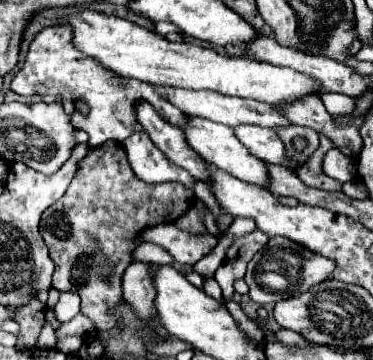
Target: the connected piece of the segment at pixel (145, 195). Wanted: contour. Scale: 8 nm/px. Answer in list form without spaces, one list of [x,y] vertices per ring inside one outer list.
[[[107,141],[101,147],[95,148],[97,149],[91,149],[91,153],[79,163],[79,171],[77,171],[75,179],[71,181],[69,189],[65,191],[65,195],[57,203],[53,203],[49,209],[43,211],[41,223],[39,223],[39,233],[49,249],[51,261],[55,263],[51,287],[57,291],[77,293],[81,297],[81,313],[95,321],[99,337],[105,341],[105,339],[109,339],[109,335],[113,331],[121,329],[119,315],[113,315],[109,311],[117,303],[123,301],[121,279],[123,279],[125,269],[133,263],[133,251],[135,251],[133,239],[147,227],[177,221],[181,215],[185,215],[191,209],[195,195],[191,189],[187,189],[181,183],[149,185],[149,183],[143,183],[141,179],[137,179],[129,167],[127,153],[115,141]]]

